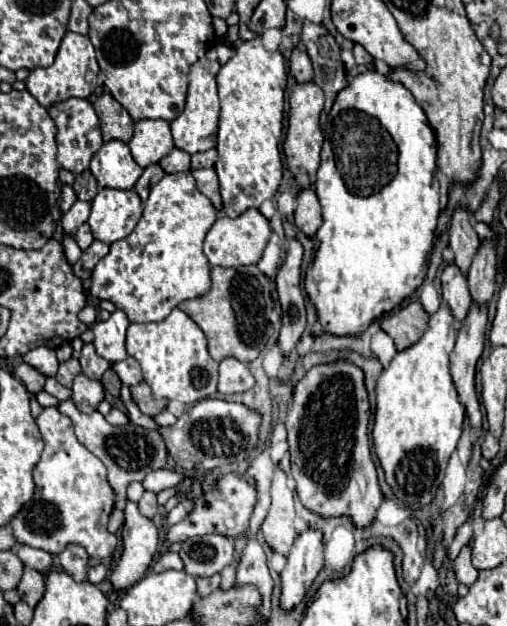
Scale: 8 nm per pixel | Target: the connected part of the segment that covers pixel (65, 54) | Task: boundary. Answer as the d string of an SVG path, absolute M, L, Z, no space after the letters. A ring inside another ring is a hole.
M67 32L61 46L59 46L59 52L55 56L55 62L49 66L49 68L35 68L31 70L29 78L25 80L27 84L27 90L31 96L35 96L35 100L49 108L53 104L59 104L67 98L89 98L95 90L97 84L97 75L99 74L99 64L95 60L95 50L91 46L91 40L87 36L81 36L81 34L75 34L75 32Z

